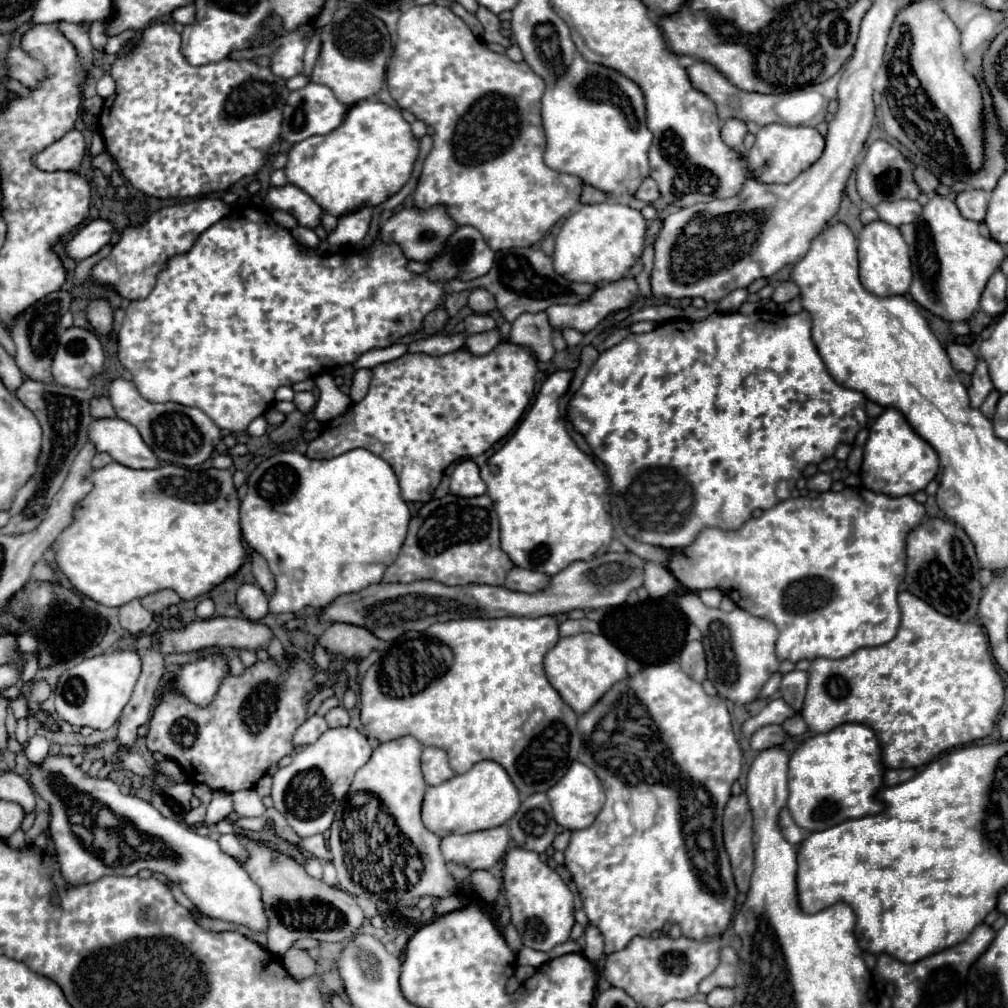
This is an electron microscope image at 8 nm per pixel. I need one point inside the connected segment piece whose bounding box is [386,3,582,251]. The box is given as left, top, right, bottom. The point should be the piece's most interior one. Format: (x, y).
(486, 167)

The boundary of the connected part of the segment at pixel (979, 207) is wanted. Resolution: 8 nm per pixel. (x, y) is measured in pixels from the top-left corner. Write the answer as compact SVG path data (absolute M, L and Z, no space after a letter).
M962 191L956 197L956 205L964 217L970 217L974 221L982 221L986 217L988 207L988 193L984 191Z

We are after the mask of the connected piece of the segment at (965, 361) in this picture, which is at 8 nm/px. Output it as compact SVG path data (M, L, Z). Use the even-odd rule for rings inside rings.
M948 343L946 345L946 353L952 361L952 367L956 371L964 371L964 373L972 373L976 367L976 357L974 353L966 347L966 345L958 345L958 343Z

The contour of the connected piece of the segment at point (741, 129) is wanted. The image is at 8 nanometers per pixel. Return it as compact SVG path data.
M728 119L724 123L724 127L722 127L722 139L724 139L724 143L728 147L732 147L738 155L744 155L746 153L744 145L742 145L746 133L748 133L748 129L746 129L744 121L740 121L740 119Z

